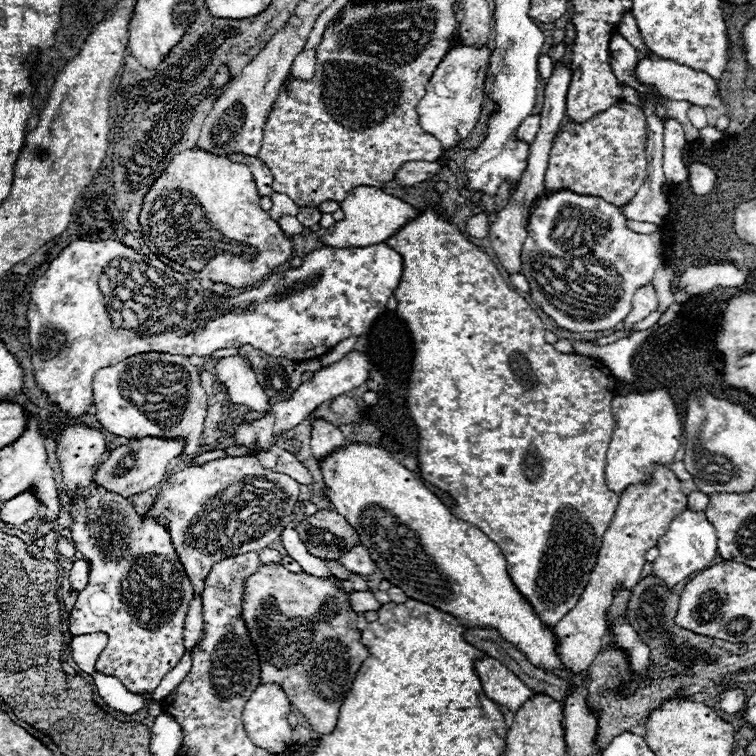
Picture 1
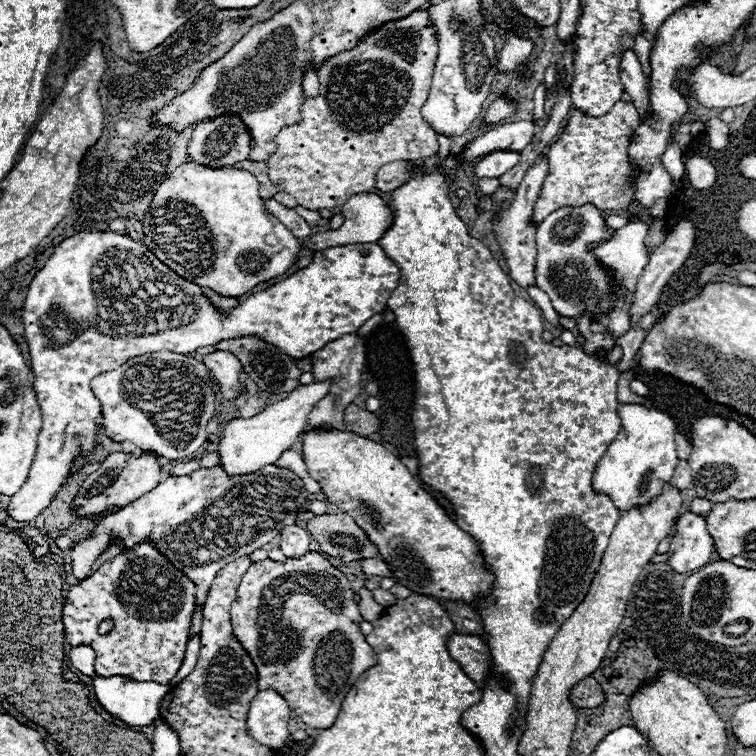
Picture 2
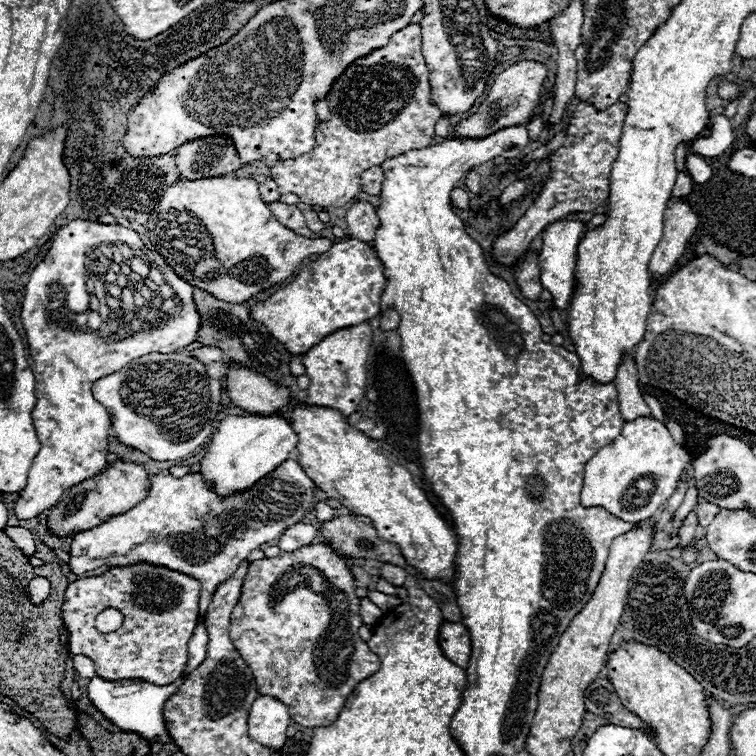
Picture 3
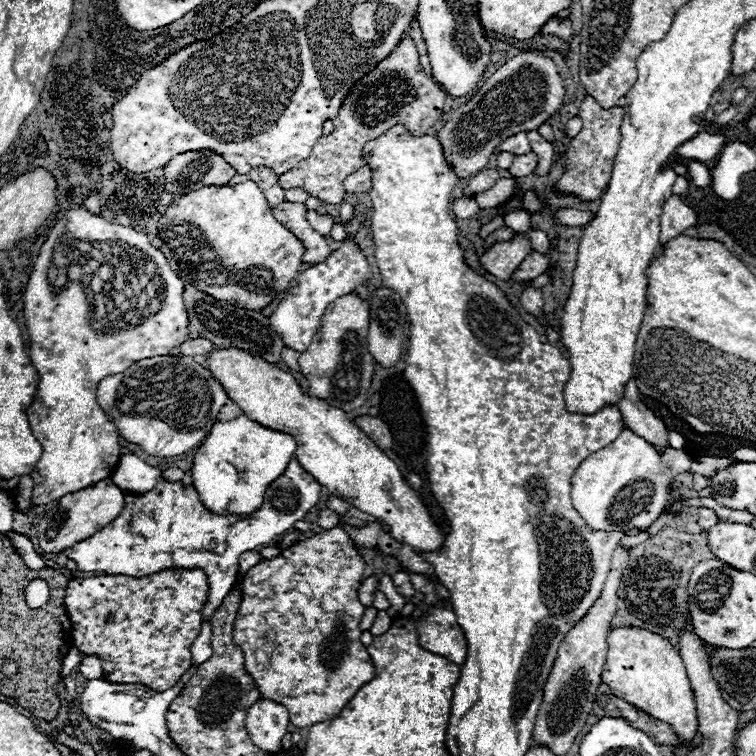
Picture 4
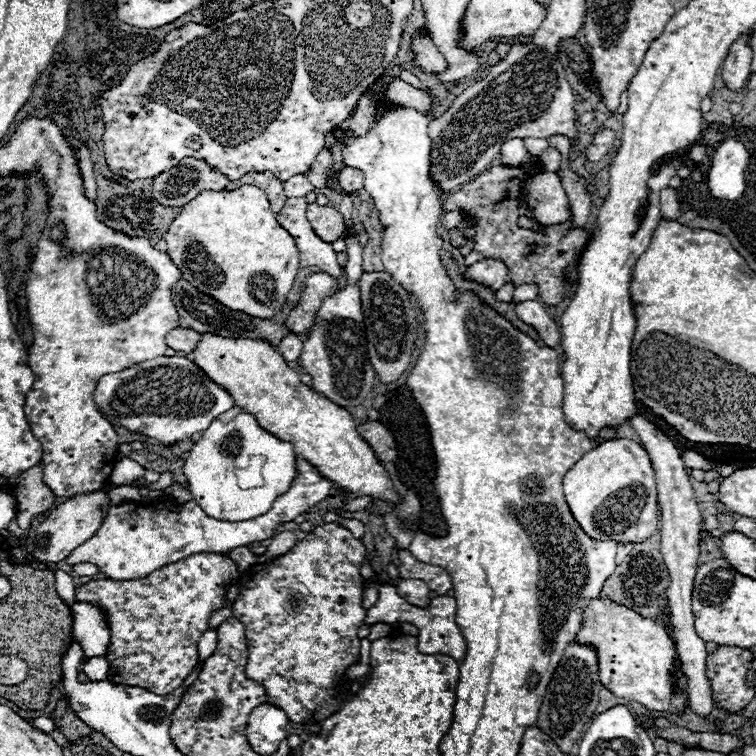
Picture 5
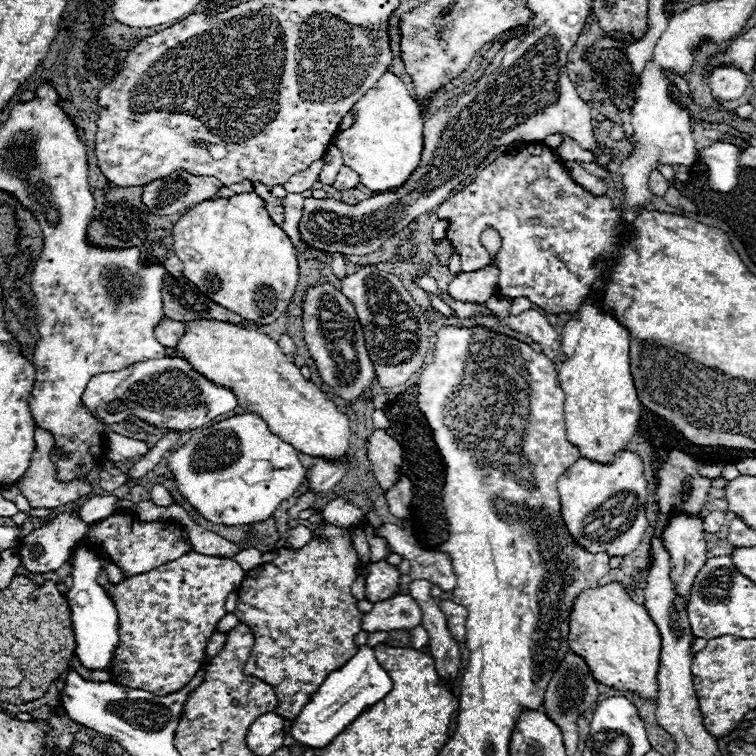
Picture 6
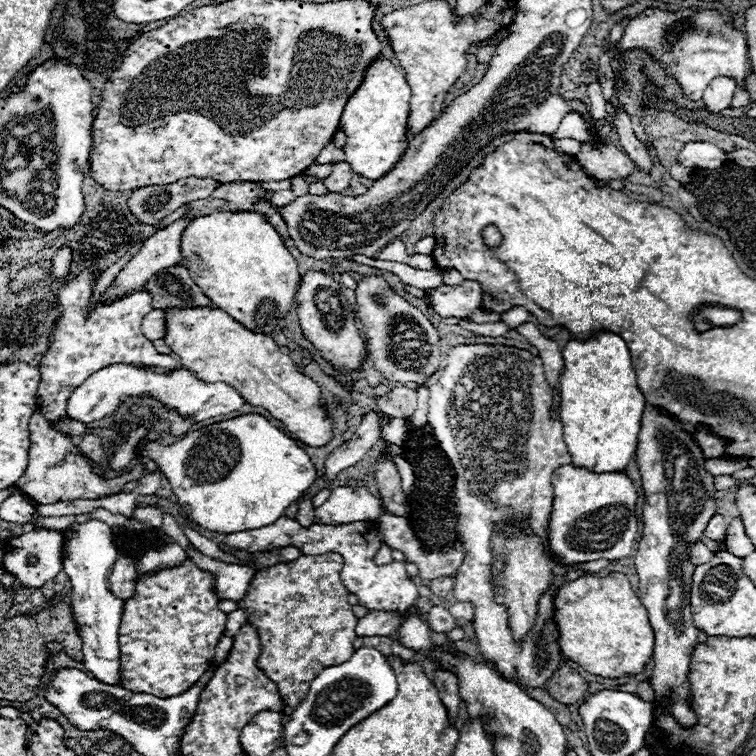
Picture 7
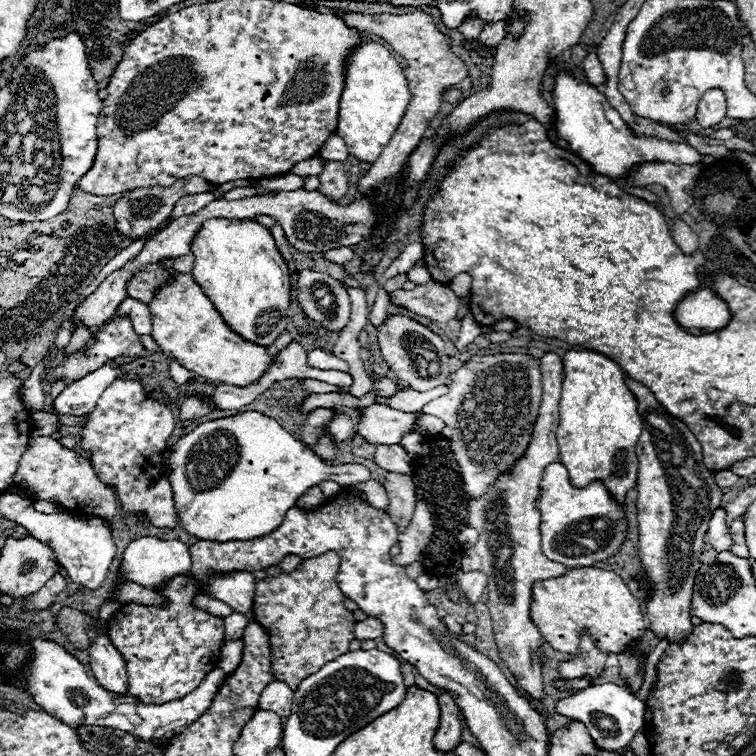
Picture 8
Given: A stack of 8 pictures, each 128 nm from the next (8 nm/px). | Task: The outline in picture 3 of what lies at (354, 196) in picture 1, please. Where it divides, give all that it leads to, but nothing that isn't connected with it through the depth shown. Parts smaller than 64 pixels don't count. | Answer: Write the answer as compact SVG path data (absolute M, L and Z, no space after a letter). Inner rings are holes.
M214 176L214 178L200 178L200 180L178 180L174 182L166 192L164 196L160 198L158 202L158 210L156 214L148 220L148 232L146 232L146 238L150 240L152 244L152 250L158 252L166 262L168 266L172 266L172 270L188 284L192 284L194 288L202 288L202 290L208 290L210 294L214 294L216 298L224 298L226 302L246 302L248 298L252 298L256 292L260 290L266 290L278 282L284 282L288 276L294 274L294 270L300 266L300 262L304 258L308 258L310 254L322 254L326 250L332 248L332 240L328 238L304 238L304 236L298 236L296 232L288 230L286 226L282 226L274 216L272 212L268 210L268 204L260 198L260 192L258 192L258 184L252 180L252 178L236 178L236 176ZM356 202L352 210L346 212L346 224L352 238L372 242L380 226L380 220L378 220L376 208L370 202Z

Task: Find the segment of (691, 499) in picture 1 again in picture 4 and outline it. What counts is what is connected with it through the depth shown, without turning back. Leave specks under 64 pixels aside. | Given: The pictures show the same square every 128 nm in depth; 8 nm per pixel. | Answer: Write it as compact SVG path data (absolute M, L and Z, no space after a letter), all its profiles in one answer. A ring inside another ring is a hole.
M700 508L700 510L698 510L698 524L702 526L702 530L712 528L718 520L720 520L720 518L716 516L714 510L710 510L710 508Z

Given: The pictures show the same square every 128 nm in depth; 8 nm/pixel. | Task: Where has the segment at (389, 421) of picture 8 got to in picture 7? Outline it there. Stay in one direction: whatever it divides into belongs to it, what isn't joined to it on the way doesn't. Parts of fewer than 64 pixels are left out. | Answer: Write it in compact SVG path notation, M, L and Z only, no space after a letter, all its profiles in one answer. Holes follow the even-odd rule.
M366 414L362 418L356 434L348 442L338 446L332 454L328 454L328 458L324 460L324 472L322 472L322 476L326 480L334 480L340 472L354 466L360 458L366 456L366 452L374 444L378 444L382 440L380 426L378 426L380 416L384 416L384 414Z

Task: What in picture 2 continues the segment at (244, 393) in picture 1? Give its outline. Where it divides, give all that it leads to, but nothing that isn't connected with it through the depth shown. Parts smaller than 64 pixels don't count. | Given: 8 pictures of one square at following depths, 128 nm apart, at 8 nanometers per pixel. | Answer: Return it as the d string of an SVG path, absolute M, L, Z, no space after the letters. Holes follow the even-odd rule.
M218 350L214 354L206 354L202 362L210 368L226 400L240 398L240 388L244 390L244 384L238 380L238 374L242 372L242 362L234 354Z

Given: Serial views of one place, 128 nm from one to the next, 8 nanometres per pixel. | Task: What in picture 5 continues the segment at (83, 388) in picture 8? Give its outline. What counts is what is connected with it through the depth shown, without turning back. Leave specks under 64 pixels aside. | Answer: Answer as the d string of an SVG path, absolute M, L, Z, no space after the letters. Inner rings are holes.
M160 356L130 366L128 370L102 376L96 384L94 402L114 426L124 426L130 432L154 438L162 446L190 440L196 432L204 432L212 420L234 406L232 396L184 356Z

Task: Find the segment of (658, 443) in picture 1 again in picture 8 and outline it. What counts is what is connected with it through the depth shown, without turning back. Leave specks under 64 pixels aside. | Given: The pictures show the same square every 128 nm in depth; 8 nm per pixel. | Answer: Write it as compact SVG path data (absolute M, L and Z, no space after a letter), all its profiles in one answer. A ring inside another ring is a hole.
M554 462L544 468L538 510L542 550L548 558L564 566L582 568L594 566L600 560L608 560L620 552L620 546L626 538L626 508L612 498L602 480L594 480L584 488L574 488L562 462Z

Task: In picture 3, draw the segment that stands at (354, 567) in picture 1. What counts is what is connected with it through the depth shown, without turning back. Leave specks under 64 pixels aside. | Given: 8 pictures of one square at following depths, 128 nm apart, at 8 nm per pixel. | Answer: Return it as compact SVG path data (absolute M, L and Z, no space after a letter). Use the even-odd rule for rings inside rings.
M384 564L384 566L380 568L380 576L386 578L386 580L388 580L390 584L394 584L394 586L404 586L404 582L406 582L406 578L408 578L408 572L406 572L404 568L400 568L400 566Z

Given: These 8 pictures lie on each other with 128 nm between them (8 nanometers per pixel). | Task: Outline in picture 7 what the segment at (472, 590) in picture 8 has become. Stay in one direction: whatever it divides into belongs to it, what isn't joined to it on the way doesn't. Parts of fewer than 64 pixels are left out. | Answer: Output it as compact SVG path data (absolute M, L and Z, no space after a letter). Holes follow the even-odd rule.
M464 602L464 604L454 604L452 608L450 608L450 614L456 618L456 622L458 624L466 624L466 622L470 622L472 618L474 618L474 608L472 608L472 604L468 604L468 602Z

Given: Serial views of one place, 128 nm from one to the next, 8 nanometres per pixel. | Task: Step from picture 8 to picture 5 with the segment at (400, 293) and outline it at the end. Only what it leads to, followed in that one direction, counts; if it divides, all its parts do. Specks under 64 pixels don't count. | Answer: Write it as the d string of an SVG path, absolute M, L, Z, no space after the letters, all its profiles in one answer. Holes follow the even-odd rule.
M484 258L484 260L468 266L466 272L464 272L464 276L490 286L492 290L500 290L504 286L504 282L506 282L508 266L502 260Z

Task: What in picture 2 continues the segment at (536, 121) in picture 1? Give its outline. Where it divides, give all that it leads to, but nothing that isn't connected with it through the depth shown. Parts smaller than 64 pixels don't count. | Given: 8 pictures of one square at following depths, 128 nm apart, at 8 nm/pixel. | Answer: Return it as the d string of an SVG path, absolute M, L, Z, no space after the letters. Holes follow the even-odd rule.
M532 120L504 124L500 128L486 132L484 136L476 138L474 142L470 142L462 154L462 162L474 162L476 158L480 158L492 150L522 152L532 142L534 134L536 134L536 124Z

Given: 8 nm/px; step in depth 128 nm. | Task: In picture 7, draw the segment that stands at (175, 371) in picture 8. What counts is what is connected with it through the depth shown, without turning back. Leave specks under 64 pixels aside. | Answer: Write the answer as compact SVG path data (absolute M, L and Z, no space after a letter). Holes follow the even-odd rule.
M62 246L62 248L58 248L56 252L54 252L54 256L52 256L52 266L50 266L50 272L52 272L52 276L54 278L64 278L64 276L68 276L72 282L66 282L64 286L60 286L60 290L56 292L58 294L58 306L60 306L60 314L58 314L58 320L56 320L56 324L54 324L54 328L56 328L56 334L54 334L54 342L50 344L50 348L42 354L42 362L40 362L40 386L38 386L38 390L36 390L36 396L40 396L42 398L42 404L38 406L38 410L42 412L42 416L48 420L48 422L56 422L56 420L60 420L60 418L68 418L68 420L72 420L70 416L68 416L68 412L66 412L66 404L68 404L68 396L72 394L72 390L76 390L76 386L80 386L90 374L94 374L94 372L98 372L98 370L102 370L102 368L106 368L106 366L112 366L112 364L146 364L146 366L160 366L160 368L168 368L168 370L174 370L174 368L178 368L178 362L172 358L172 356L168 356L168 354L160 354L160 352L156 352L156 348L152 346L152 342L142 334L142 320L144 320L144 316L152 310L152 294L148 292L148 290L134 290L134 292L130 292L130 294L126 294L124 298L118 298L118 300L112 300L110 304L102 304L102 302L96 302L96 308L94 308L94 312L92 314L88 314L86 310L88 310L88 304L90 304L90 298L92 298L92 294L94 294L94 282L96 282L96 272L92 270L92 268L88 268L88 270L82 270L80 274L70 274L70 264L72 264L72 250L68 248L68 246Z

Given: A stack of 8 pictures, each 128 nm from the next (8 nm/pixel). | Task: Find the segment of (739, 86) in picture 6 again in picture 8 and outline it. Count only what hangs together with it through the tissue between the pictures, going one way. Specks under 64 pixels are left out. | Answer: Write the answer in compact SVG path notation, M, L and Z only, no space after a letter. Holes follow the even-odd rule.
M712 88L708 90L698 106L698 124L702 128L710 128L720 124L720 120L726 116L726 96L720 88Z

